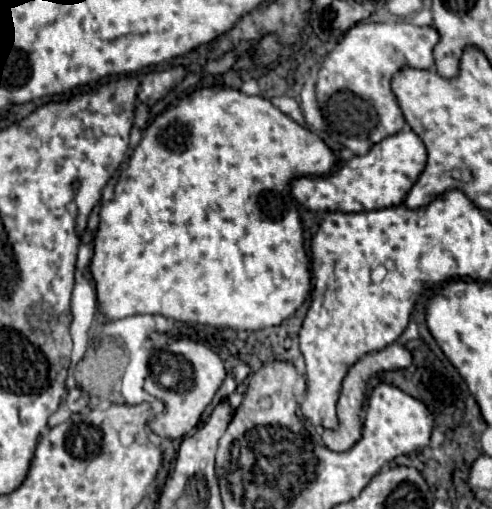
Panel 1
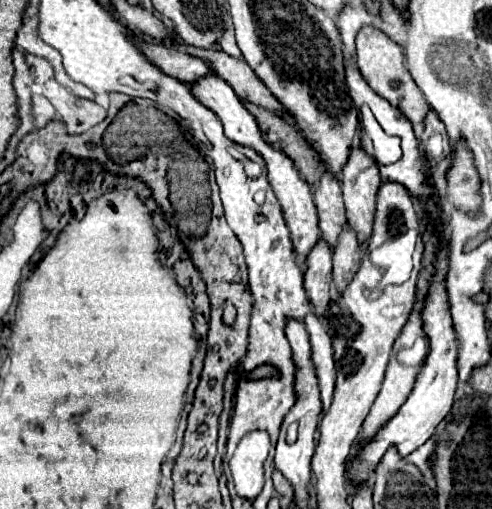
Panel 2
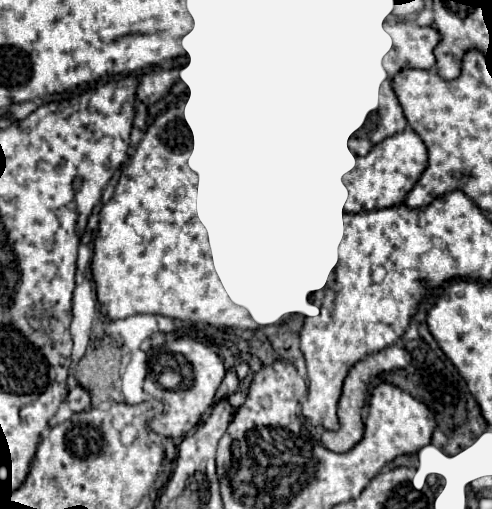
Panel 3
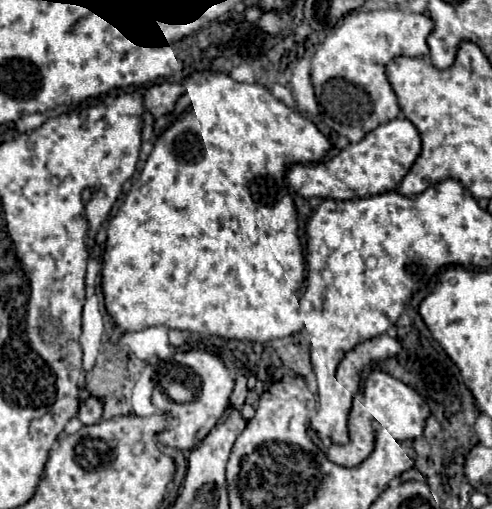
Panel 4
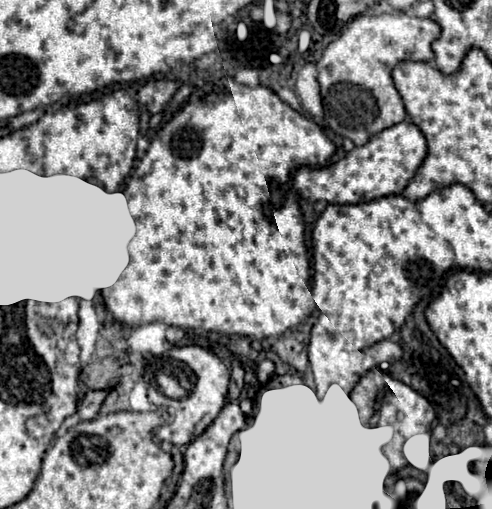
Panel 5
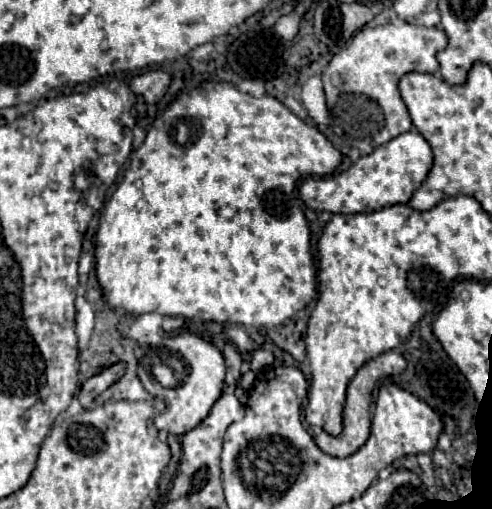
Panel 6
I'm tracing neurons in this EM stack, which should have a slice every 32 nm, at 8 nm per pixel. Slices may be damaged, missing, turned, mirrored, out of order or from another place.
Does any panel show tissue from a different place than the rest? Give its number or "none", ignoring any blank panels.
2

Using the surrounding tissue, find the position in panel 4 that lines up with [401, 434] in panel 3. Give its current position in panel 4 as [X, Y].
[393, 421]

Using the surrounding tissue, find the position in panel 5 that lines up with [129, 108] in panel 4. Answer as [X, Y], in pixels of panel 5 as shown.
[125, 105]

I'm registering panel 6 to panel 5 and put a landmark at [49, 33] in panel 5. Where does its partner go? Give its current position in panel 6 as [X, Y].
[45, 23]

